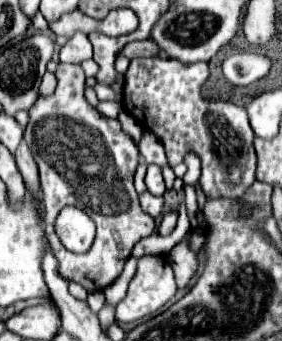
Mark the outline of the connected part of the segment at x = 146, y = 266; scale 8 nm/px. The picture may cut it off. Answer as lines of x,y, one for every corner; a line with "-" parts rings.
159,255
139,259
137,273
129,283
127,297
117,305
117,323
133,323
159,311
177,291
171,263

